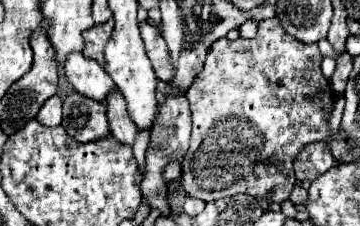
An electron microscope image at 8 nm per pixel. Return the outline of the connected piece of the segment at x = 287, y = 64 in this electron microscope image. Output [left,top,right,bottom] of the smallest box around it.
[182,19,334,203]

